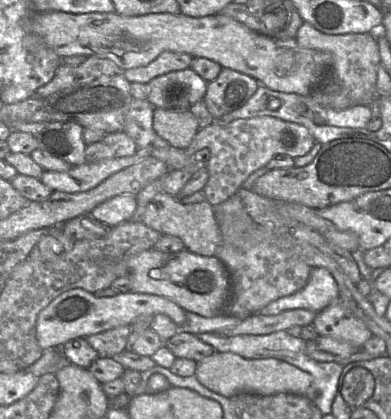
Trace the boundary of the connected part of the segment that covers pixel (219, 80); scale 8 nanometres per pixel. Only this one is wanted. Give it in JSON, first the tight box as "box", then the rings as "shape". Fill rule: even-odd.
{"box":[204,68,259,119],"shape":[[[222,68],[218,77],[208,82],[204,102],[214,119],[242,107],[256,92],[259,83],[239,71]]]}

